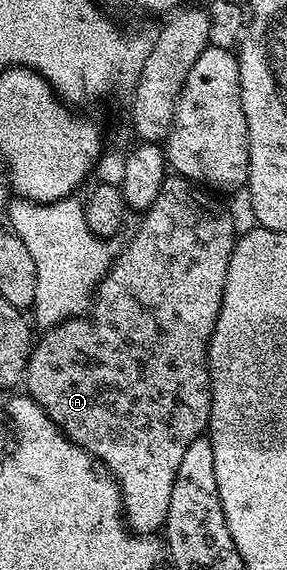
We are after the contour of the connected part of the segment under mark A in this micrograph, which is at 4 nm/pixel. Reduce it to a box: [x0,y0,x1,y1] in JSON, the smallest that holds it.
[25,174,237,536]

